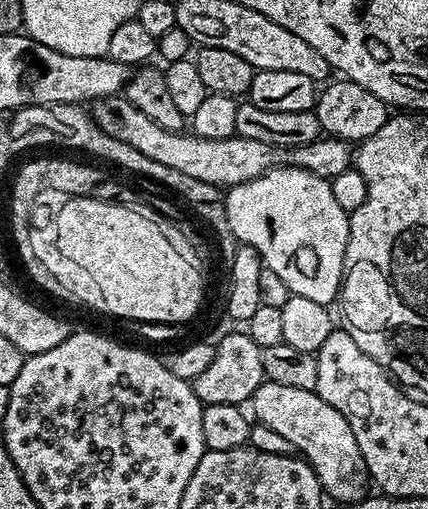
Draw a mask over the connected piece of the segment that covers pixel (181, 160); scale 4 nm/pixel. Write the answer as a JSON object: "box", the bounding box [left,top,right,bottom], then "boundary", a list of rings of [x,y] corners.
{"box":[91,94,351,190],"boundary":[[[121,94],[92,101],[91,115],[93,121],[102,130],[111,134],[111,138],[119,138],[119,142],[127,142],[127,146],[135,146],[135,150],[147,154],[151,162],[171,166],[171,170],[180,170],[182,174],[188,174],[199,182],[214,184],[222,190],[231,189],[243,182],[251,182],[262,176],[264,172],[282,166],[305,168],[317,176],[326,178],[343,174],[343,170],[351,167],[351,148],[344,140],[322,138],[307,146],[280,148],[267,142],[255,142],[255,138],[243,138],[238,135],[218,140],[199,138],[184,131],[163,130],[159,122],[151,122],[151,118],[143,114],[143,110],[131,106],[131,102],[127,102]]]}

